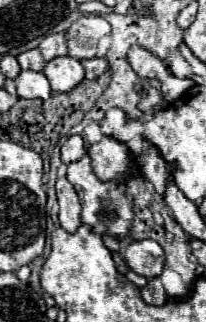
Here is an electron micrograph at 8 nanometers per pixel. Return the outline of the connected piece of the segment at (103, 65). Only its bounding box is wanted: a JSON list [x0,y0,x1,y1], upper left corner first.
[80,58,108,80]

